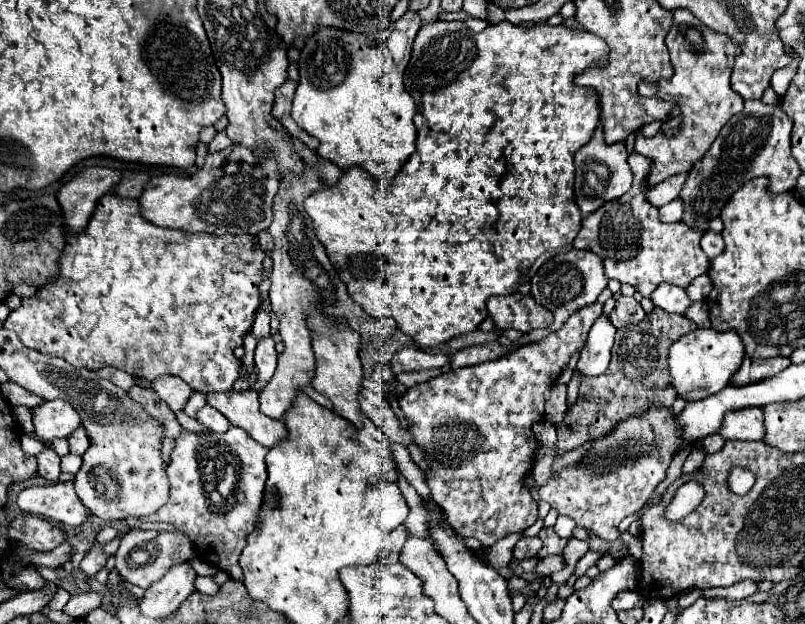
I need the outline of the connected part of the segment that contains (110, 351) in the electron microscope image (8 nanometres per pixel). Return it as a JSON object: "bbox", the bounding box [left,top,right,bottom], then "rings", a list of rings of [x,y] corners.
{"bbox":[4,194,266,394],"rings":[[[106,194],[98,200],[96,210],[90,216],[90,222],[84,228],[84,232],[78,236],[68,236],[66,244],[68,244],[68,248],[64,248],[62,258],[58,258],[58,276],[56,276],[54,284],[42,286],[32,298],[22,298],[20,308],[10,312],[10,316],[4,322],[4,328],[14,330],[24,346],[40,350],[42,354],[50,352],[52,356],[60,356],[76,368],[98,370],[104,366],[112,366],[112,368],[120,368],[120,370],[128,372],[134,378],[138,376],[138,378],[146,378],[150,382],[160,376],[178,376],[194,392],[204,392],[204,394],[226,392],[234,386],[234,382],[238,378],[238,368],[240,368],[240,360],[234,356],[234,348],[242,346],[242,336],[252,328],[254,312],[260,306],[258,286],[262,282],[262,260],[266,258],[266,254],[260,250],[258,240],[254,236],[250,236],[250,234],[242,234],[242,236],[182,234],[180,230],[166,230],[166,228],[146,222],[140,216],[140,206],[136,200]]]}

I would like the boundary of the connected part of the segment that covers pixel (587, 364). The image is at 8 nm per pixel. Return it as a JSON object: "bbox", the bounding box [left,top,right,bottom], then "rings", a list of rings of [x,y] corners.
{"bbox":[574,316,616,378],"rings":[[[600,316],[586,340],[584,350],[580,352],[580,358],[574,366],[574,370],[586,378],[586,376],[598,376],[606,370],[608,362],[610,362],[610,348],[614,344],[614,334],[616,328],[610,324],[608,316]]]}

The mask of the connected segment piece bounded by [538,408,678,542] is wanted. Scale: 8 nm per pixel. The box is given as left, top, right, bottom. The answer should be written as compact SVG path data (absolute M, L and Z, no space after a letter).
M648 410L646 418L628 418L622 422L622 426L614 428L604 438L598 438L598 446L590 450L590 458L582 462L582 466L574 466L574 470L564 470L558 478L550 478L546 486L542 486L540 500L548 502L550 508L558 510L558 514L566 514L576 520L578 526L586 528L588 532L596 534L598 538L604 538L608 542L618 540L618 524L632 512L640 510L644 502L650 498L654 488L666 478L666 468L670 466L676 450L678 450L678 426L674 422L674 414L666 410Z

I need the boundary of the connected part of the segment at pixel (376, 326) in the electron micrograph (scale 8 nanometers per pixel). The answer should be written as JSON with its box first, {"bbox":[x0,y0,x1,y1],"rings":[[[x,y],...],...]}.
{"bbox":[260,158,396,420],"rings":[[[318,158],[318,166],[306,166],[306,174],[302,178],[284,178],[280,182],[280,190],[274,196],[274,220],[268,228],[268,232],[274,236],[274,250],[272,250],[272,262],[274,262],[274,272],[272,272],[272,284],[270,284],[270,304],[272,312],[280,320],[280,336],[284,342],[284,352],[278,356],[278,366],[276,372],[272,374],[270,382],[262,388],[260,392],[260,410],[270,416],[282,420],[284,412],[290,408],[296,390],[304,390],[312,400],[316,400],[320,406],[330,408],[330,400],[318,394],[314,388],[310,388],[310,378],[314,376],[314,352],[310,344],[310,330],[306,328],[306,312],[310,308],[320,308],[328,316],[336,318],[346,318],[348,324],[360,332],[362,342],[386,342],[386,338],[396,330],[392,320],[378,320],[368,316],[346,292],[344,282],[340,280],[338,272],[334,270],[324,246],[318,242],[312,220],[302,208],[302,202],[324,188],[330,188],[338,182],[342,176],[342,170],[322,158]]]}

